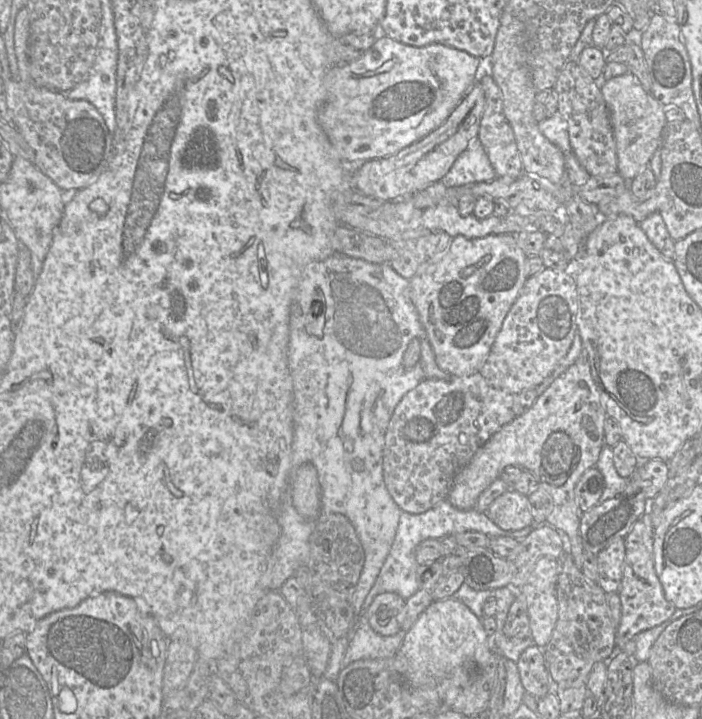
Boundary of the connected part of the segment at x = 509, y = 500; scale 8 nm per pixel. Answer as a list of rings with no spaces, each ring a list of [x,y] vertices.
[[[513,489],[496,498],[485,513],[505,531],[521,530],[534,523],[527,495]]]

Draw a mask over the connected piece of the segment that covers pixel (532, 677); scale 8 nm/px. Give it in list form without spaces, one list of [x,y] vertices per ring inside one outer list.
[[[537,645],[526,648],[516,664],[525,692],[542,699],[553,691],[542,648]]]

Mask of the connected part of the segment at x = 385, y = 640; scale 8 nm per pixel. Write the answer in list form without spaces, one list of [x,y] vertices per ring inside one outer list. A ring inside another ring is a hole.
[[[368,611],[367,613],[359,613],[349,646],[341,662],[341,669],[362,659],[394,659],[406,633],[407,631],[400,630],[393,636],[381,636],[370,627]]]

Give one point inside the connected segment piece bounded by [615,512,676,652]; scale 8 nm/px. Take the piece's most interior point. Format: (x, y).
(644, 605)

